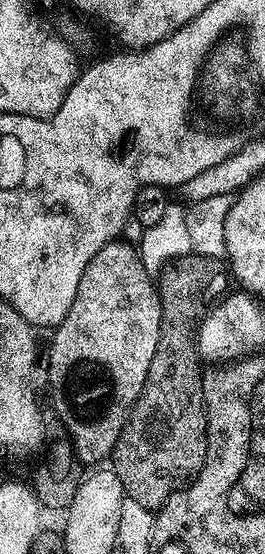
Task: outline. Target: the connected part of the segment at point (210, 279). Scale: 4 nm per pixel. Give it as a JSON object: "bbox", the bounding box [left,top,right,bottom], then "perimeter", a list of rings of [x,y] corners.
{"bbox":[113,253,229,509],"perimeter":[[[190,253],[175,261],[164,272],[162,283],[158,284],[157,292],[162,303],[160,340],[157,341],[157,351],[149,365],[148,379],[141,389],[139,400],[122,437],[119,438],[119,446],[113,456],[123,494],[126,498],[137,501],[137,505],[152,509],[162,507],[163,502],[173,492],[186,487],[199,474],[207,458],[207,402],[203,396],[205,367],[199,353],[199,327],[202,326],[207,312],[228,294],[227,275],[229,279],[229,267],[224,260]]]}

